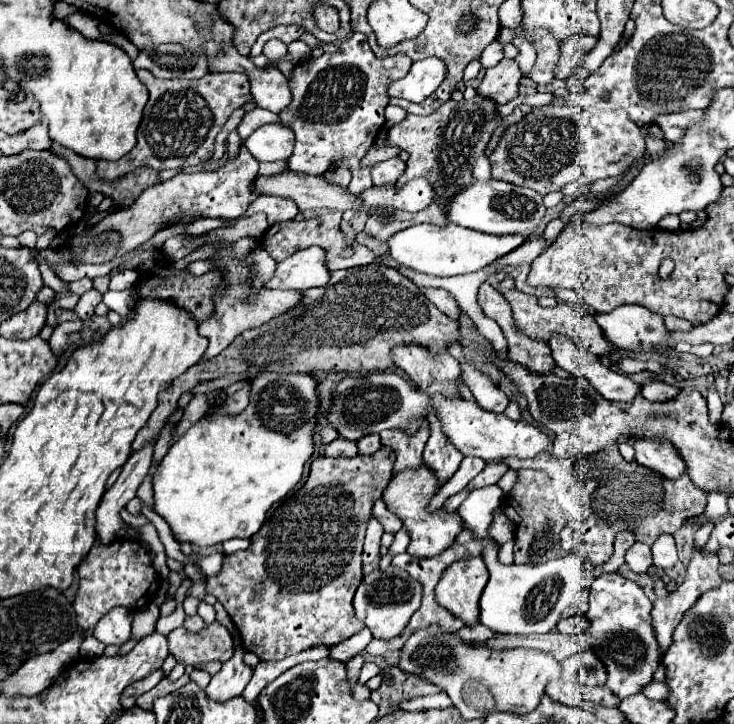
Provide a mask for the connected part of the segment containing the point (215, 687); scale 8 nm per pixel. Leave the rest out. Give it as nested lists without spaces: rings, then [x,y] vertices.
[[[237,647],[233,657],[227,663],[223,663],[221,671],[211,677],[211,683],[207,685],[205,693],[209,693],[213,701],[229,701],[235,695],[241,695],[247,687],[253,669],[243,663],[243,653],[245,649]]]

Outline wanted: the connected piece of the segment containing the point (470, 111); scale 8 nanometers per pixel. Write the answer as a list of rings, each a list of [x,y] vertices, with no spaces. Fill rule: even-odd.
[[[475,95],[469,101],[449,99],[427,117],[407,115],[401,123],[393,125],[387,133],[387,145],[395,145],[411,153],[403,177],[399,177],[397,181],[399,187],[413,177],[427,177],[441,197],[453,195],[457,185],[465,185],[473,181],[473,175],[469,171],[475,159],[485,151],[499,123],[501,117],[495,113],[495,103],[491,103],[481,95]]]

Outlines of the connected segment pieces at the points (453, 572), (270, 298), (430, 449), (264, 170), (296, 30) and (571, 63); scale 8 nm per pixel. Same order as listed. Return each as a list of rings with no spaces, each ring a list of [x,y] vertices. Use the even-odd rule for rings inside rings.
[[[467,557],[449,565],[435,587],[437,603],[467,625],[479,621],[479,597],[487,585],[489,571],[481,557]]]
[[[221,251],[217,259],[213,259],[217,265],[225,265],[227,271],[229,271],[229,277],[225,277],[225,283],[227,283],[227,293],[225,297],[217,297],[215,301],[215,317],[211,317],[209,321],[201,323],[199,325],[199,335],[201,337],[207,337],[209,339],[209,347],[205,351],[205,355],[201,357],[201,361],[211,361],[213,357],[217,357],[223,349],[227,349],[231,345],[231,341],[241,335],[245,329],[253,329],[253,327],[259,327],[263,323],[267,323],[269,319],[293,309],[299,299],[301,299],[301,293],[295,293],[295,291],[269,291],[269,289],[261,289],[259,295],[255,299],[251,299],[251,285],[247,283],[247,275],[249,275],[249,267],[245,265],[245,259],[231,259],[229,257],[229,251]]]
[[[431,415],[431,437],[423,451],[423,463],[433,471],[439,483],[447,483],[453,473],[459,469],[459,463],[463,461],[463,453],[459,453],[447,437],[443,437],[439,429],[439,421],[435,415]]]
[[[263,162],[259,164],[259,174],[263,176],[271,176],[290,170],[288,162]]]
[[[301,25],[273,27],[273,29],[269,29],[269,31],[265,31],[265,33],[259,35],[259,39],[255,41],[255,45],[253,45],[253,49],[251,49],[251,57],[261,55],[261,49],[263,49],[263,45],[265,45],[269,39],[281,39],[283,43],[293,43],[293,41],[297,41],[303,33],[305,33],[305,29],[303,29]]]
[[[575,35],[569,37],[567,41],[559,43],[559,61],[555,67],[555,77],[557,79],[567,79],[583,61],[583,57],[593,49],[597,43],[597,37],[591,35]]]

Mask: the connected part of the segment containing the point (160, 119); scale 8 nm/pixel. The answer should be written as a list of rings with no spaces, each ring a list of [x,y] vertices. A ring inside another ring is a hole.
[[[141,71],[139,79],[149,89],[149,101],[137,129],[137,145],[119,161],[97,161],[97,175],[103,179],[117,179],[141,165],[163,171],[199,165],[211,159],[215,153],[215,137],[223,129],[229,115],[237,107],[251,101],[249,79],[241,73],[209,73],[193,81],[165,81],[153,77],[149,71]]]

